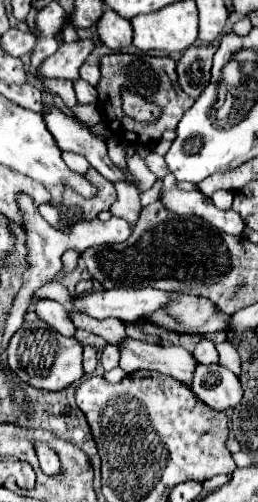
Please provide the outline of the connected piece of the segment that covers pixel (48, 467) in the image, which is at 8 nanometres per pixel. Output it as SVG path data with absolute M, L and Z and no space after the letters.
M38 447L38 451L44 451L44 453L38 453L38 457L40 457L40 469L42 469L46 475L52 475L52 477L54 477L54 475L60 475L62 467L60 467L58 455L52 453L50 449L48 449L48 453L46 453L44 447Z

